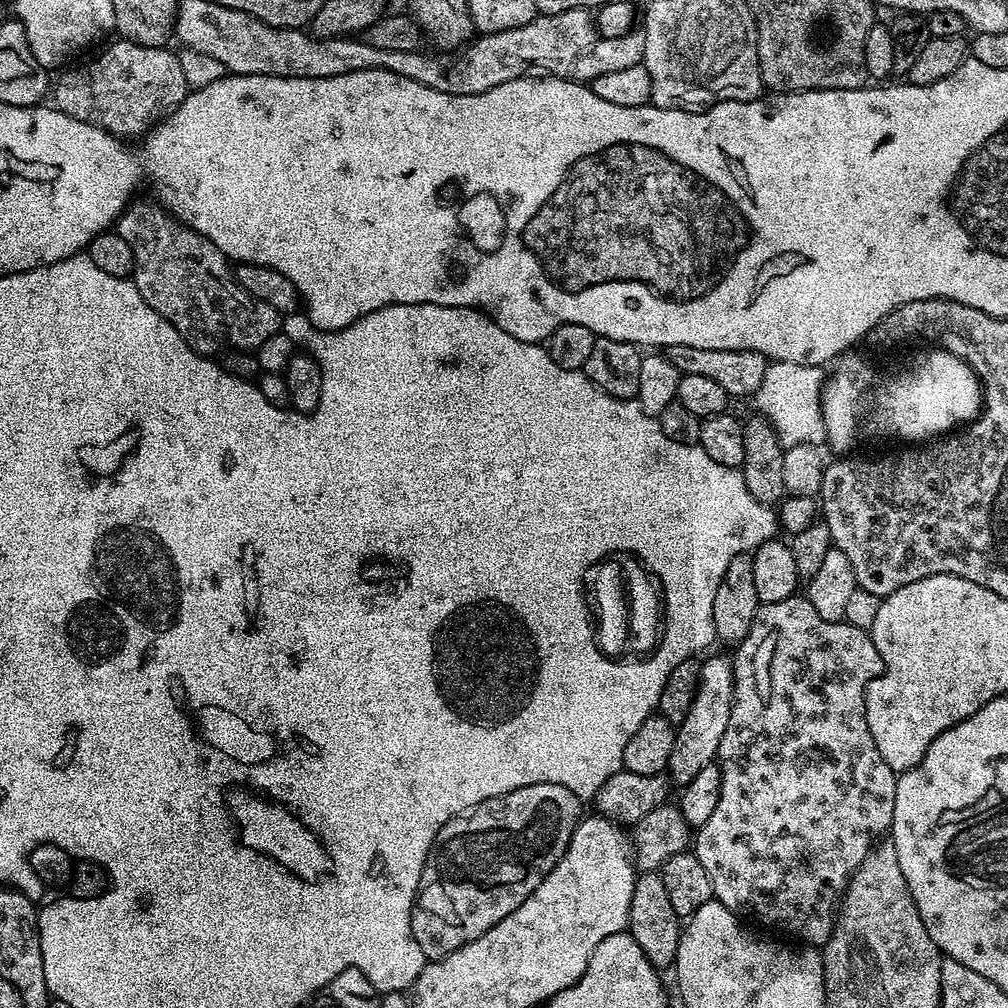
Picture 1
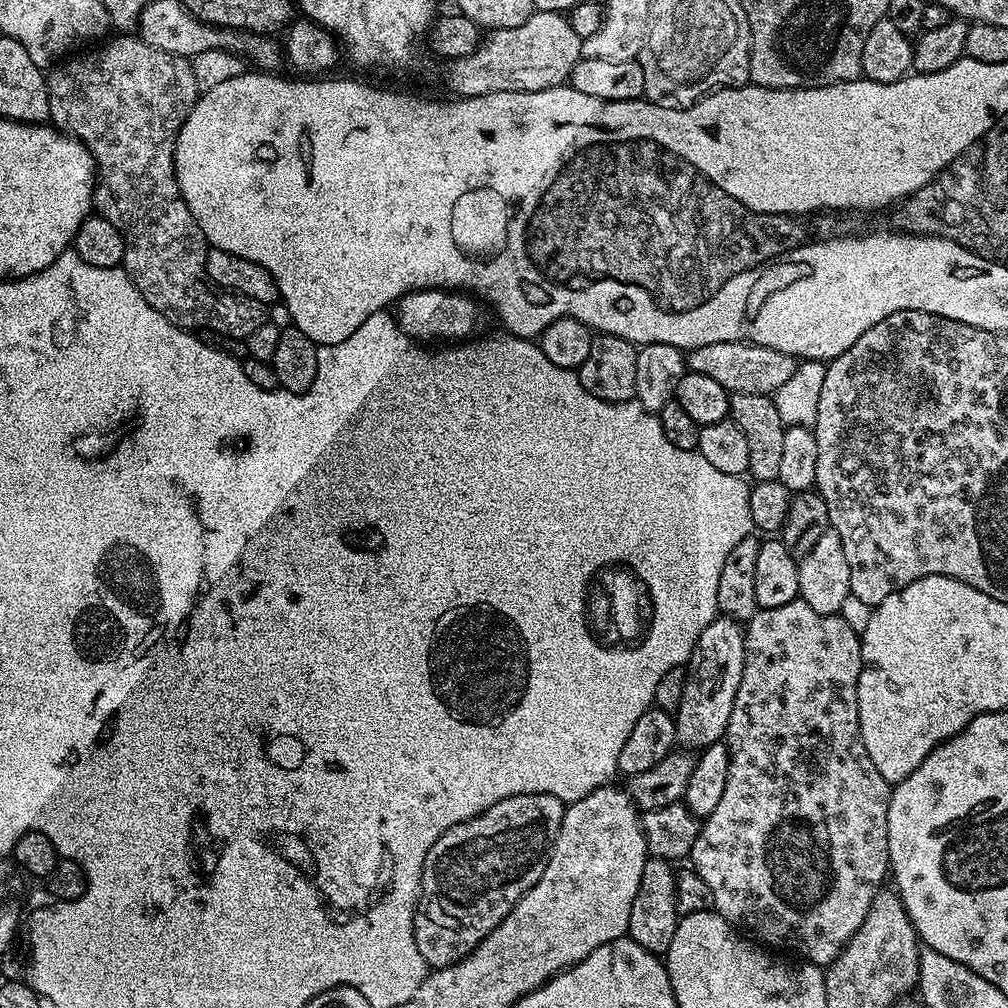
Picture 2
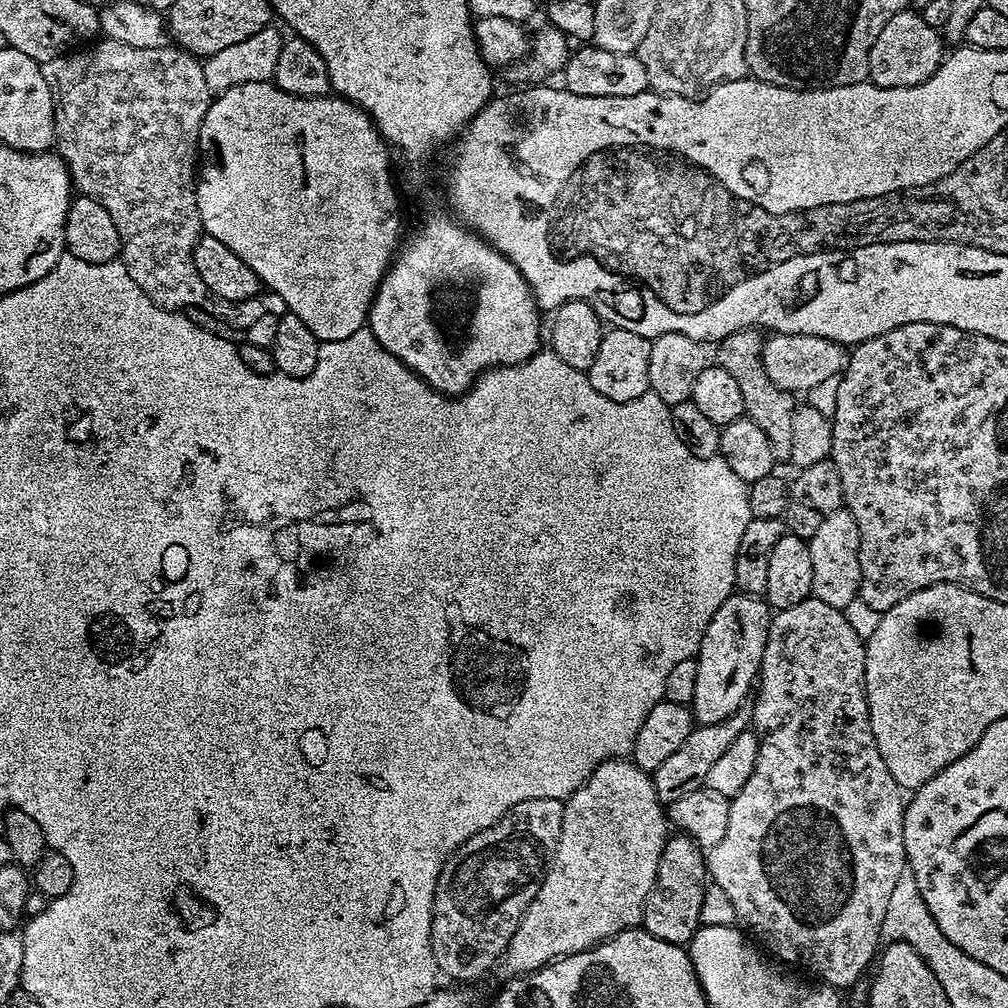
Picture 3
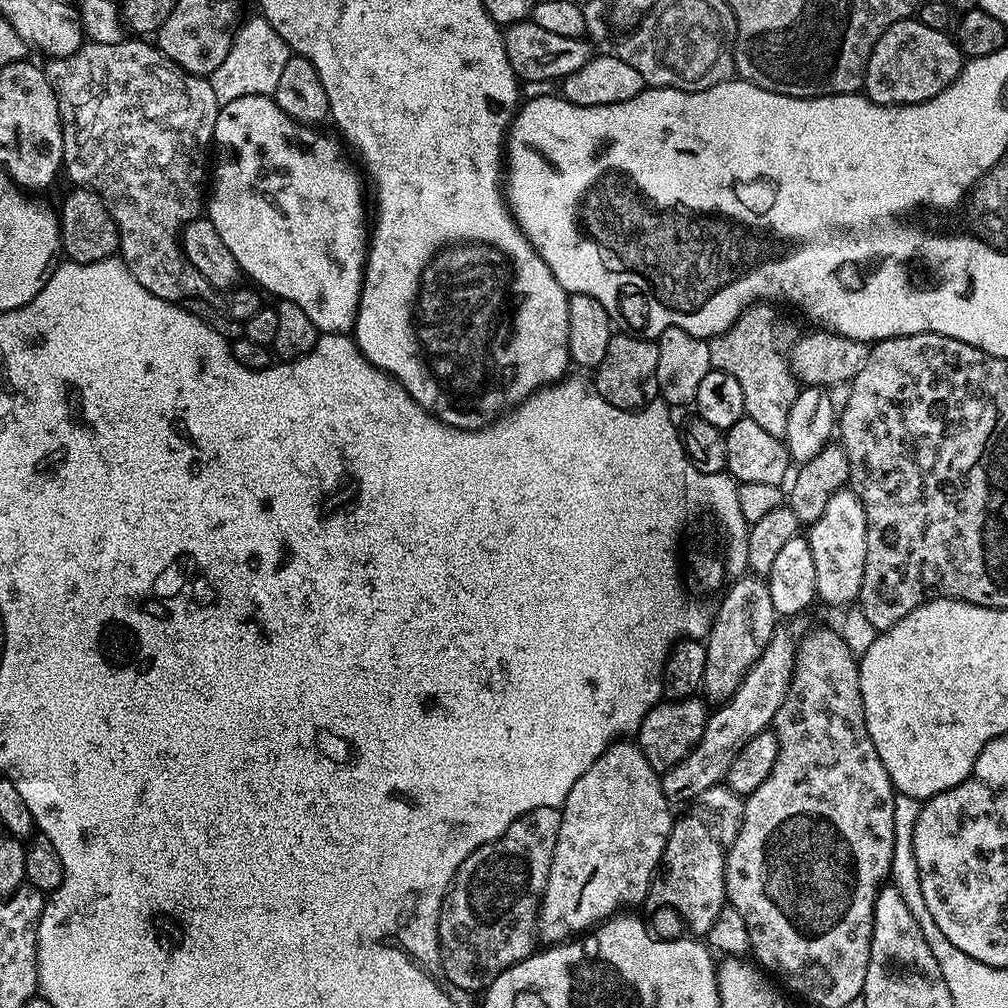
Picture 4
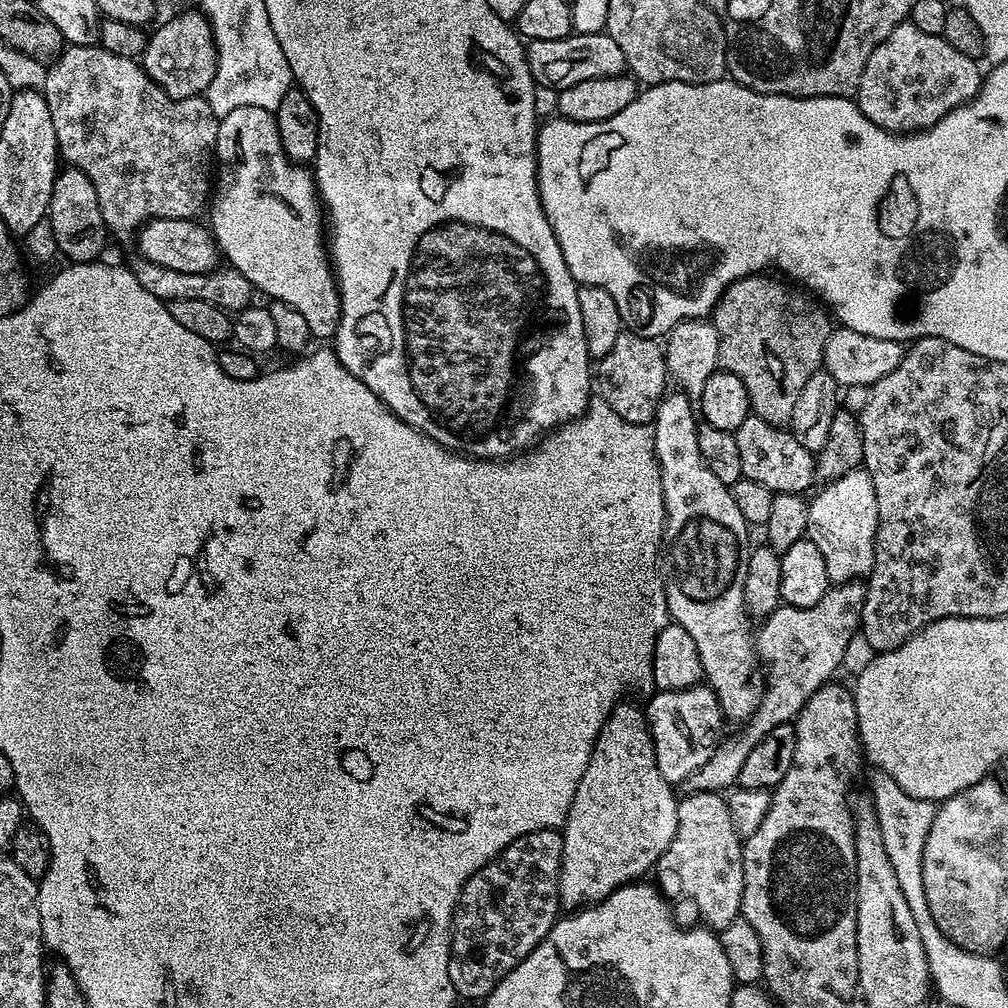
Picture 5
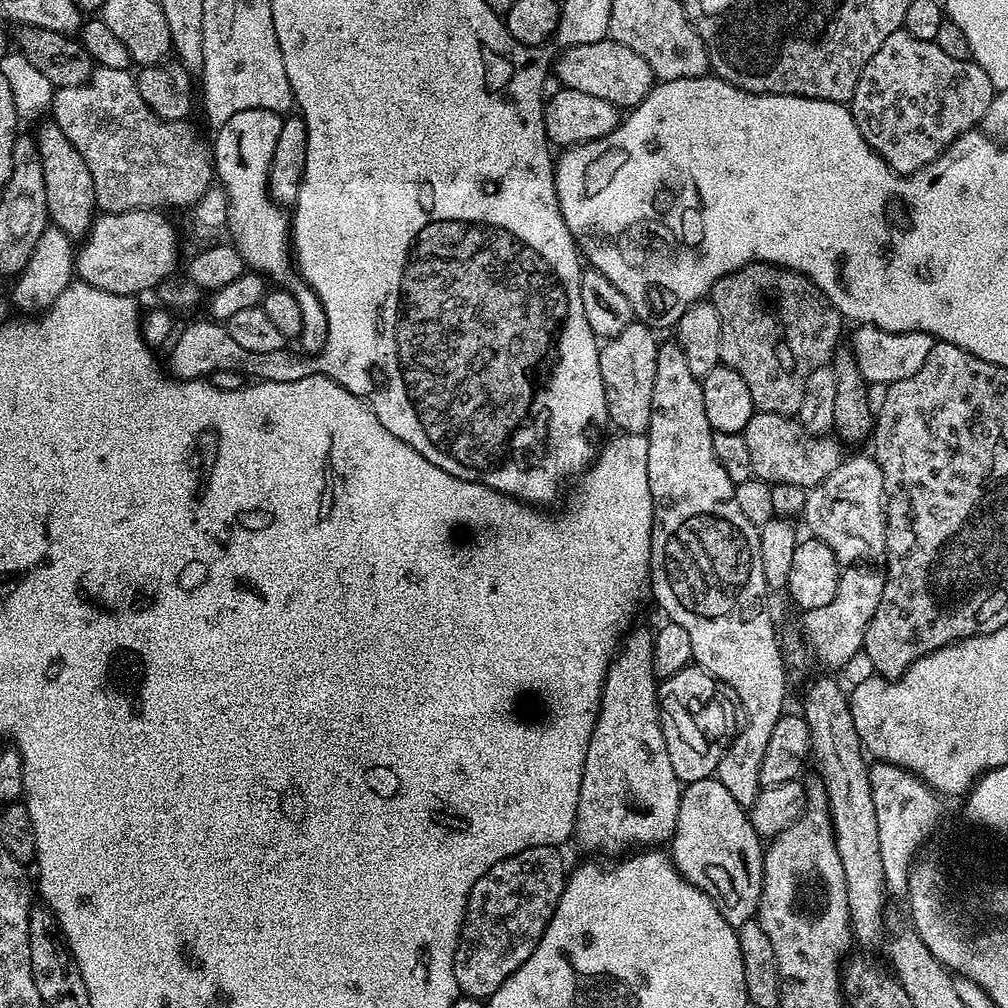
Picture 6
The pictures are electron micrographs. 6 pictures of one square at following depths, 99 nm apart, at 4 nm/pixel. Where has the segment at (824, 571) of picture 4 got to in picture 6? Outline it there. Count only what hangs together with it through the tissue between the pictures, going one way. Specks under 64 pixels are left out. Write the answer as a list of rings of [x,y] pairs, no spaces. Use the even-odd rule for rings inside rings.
[[[871,455],[851,456],[841,460],[838,470],[821,484],[807,489],[808,497],[802,513],[802,520],[812,531],[809,533],[834,550],[841,566],[872,562],[876,555],[879,557],[883,553],[886,538],[882,470]]]

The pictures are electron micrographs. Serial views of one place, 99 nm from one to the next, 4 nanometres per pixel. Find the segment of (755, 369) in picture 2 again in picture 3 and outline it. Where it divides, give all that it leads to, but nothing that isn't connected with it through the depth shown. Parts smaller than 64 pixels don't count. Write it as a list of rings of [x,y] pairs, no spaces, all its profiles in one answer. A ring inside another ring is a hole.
[[[804,334],[769,335],[765,339],[764,348],[760,351],[760,365],[766,370],[766,378],[770,378],[774,386],[793,394],[820,388],[827,380],[835,381],[848,365],[848,358],[849,353],[845,345]]]

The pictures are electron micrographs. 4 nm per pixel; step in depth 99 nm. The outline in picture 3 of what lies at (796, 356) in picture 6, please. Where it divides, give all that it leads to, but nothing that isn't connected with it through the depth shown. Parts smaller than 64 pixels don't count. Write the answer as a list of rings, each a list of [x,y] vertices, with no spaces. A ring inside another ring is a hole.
[[[740,328],[725,340],[719,341],[714,352],[714,360],[738,382],[747,419],[753,420],[764,431],[772,447],[772,453],[777,461],[783,462],[790,457],[790,441],[794,435],[791,424],[794,422],[798,400],[793,393],[774,386],[774,382],[766,378],[766,370],[760,365],[760,351],[764,348],[764,342],[765,337],[757,329]]]

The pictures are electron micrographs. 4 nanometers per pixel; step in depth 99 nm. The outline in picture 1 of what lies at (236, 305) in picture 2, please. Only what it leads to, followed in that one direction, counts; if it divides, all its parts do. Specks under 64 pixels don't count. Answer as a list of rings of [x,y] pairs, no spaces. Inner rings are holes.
[[[116,38],[111,41],[112,45],[109,46],[108,49],[105,50],[104,53],[101,54],[100,57],[97,58],[93,64],[88,64],[85,68],[72,68],[69,72],[61,71],[59,75],[60,77],[55,77],[54,87],[51,89],[50,96],[53,100],[55,107],[59,108],[60,111],[65,112],[66,114],[70,114],[70,118],[78,118],[82,122],[86,122],[87,124],[93,124],[94,126],[98,126],[102,130],[106,130],[110,133],[111,136],[119,136],[121,138],[132,138],[128,136],[136,136],[135,138],[140,138],[145,135],[153,126],[160,123],[161,120],[164,119],[168,113],[172,112],[185,100],[190,91],[188,87],[188,83],[186,82],[186,77],[182,71],[182,62],[180,61],[179,55],[174,51],[171,52],[171,47],[159,47],[155,48],[154,46],[142,46],[136,45],[132,41],[123,40],[121,38]],[[151,199],[138,200],[129,203],[114,225],[114,231],[126,238],[126,242],[130,242],[130,250],[134,250],[131,279],[138,286],[138,294],[142,294],[148,305],[162,318],[166,318],[174,330],[178,330],[181,338],[195,352],[203,353],[208,350],[204,348],[210,347],[212,343],[229,344],[232,350],[255,350],[262,346],[262,342],[266,342],[266,338],[270,338],[270,334],[281,331],[281,313],[266,306],[266,302],[258,302],[240,288],[218,246],[214,246],[194,229],[181,224],[175,215],[169,214],[159,203]]]

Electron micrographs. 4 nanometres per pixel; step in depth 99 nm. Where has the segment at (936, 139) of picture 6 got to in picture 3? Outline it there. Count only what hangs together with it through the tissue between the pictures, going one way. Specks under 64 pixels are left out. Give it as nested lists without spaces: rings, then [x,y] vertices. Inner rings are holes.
[[[905,10],[894,14],[886,26],[882,26],[882,34],[874,38],[874,46],[870,46],[868,59],[868,80],[879,88],[913,88],[926,78],[930,78],[940,69],[940,61],[945,59],[946,44],[937,29],[926,26],[923,15],[919,11]]]

